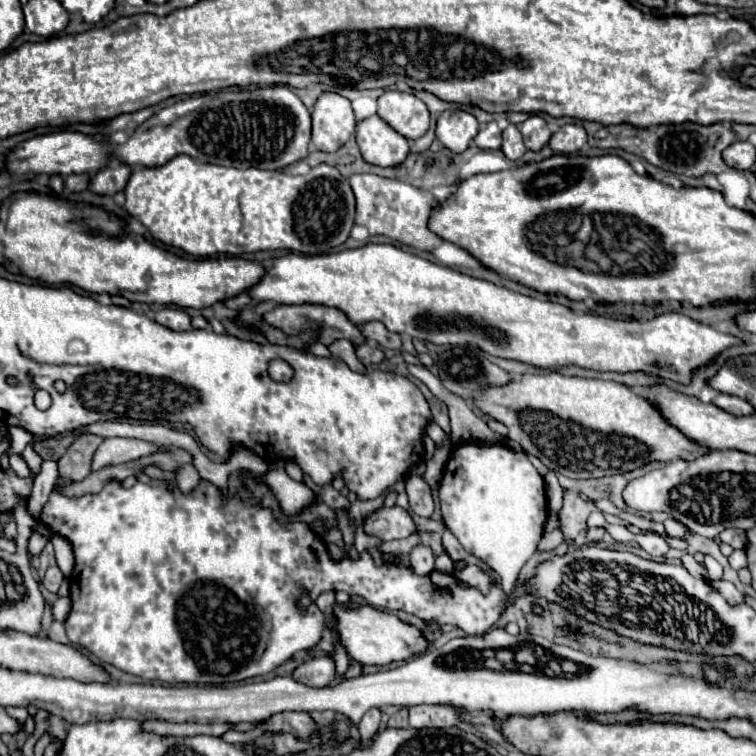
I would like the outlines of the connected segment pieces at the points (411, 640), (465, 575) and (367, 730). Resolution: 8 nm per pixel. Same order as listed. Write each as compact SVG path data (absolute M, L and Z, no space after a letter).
M355 601L345 605L333 603L333 623L327 623L327 629L337 629L337 641L345 647L347 655L361 665L387 665L393 661L405 661L425 649L425 639L415 625L407 625L391 613L379 611L371 605L359 605Z
M465 565L463 569L453 571L453 577L459 581L459 585L479 589L483 595L487 595L489 589L491 589L491 585L495 583L493 577L491 577L489 573L485 573L485 571L483 571L481 567L477 567L477 565Z
M369 709L363 715L363 719L359 723L359 733L361 733L359 749L369 749L373 745L373 737L379 731L379 721L381 721L381 711L379 709Z

